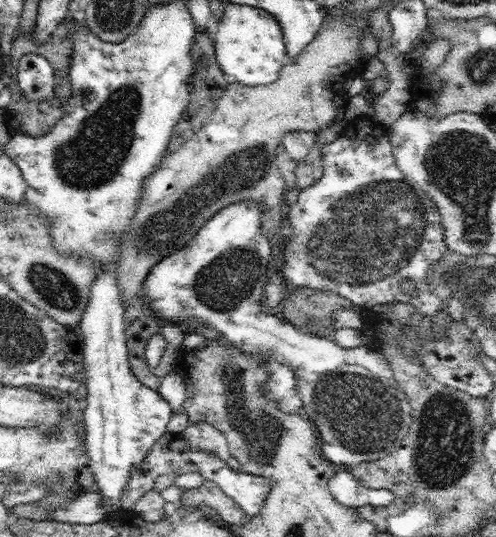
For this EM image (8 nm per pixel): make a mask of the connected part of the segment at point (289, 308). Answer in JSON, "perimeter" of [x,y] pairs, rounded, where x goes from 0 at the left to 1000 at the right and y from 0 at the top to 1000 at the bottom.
{"perimeter":[[[581,536],[573,559],[565,562],[569,592],[597,603],[595,607],[617,607],[621,592],[635,596],[623,603],[621,616],[669,629],[673,615],[669,609],[669,583],[683,575],[718,574],[714,566],[663,540],[633,540],[631,536]]]}

